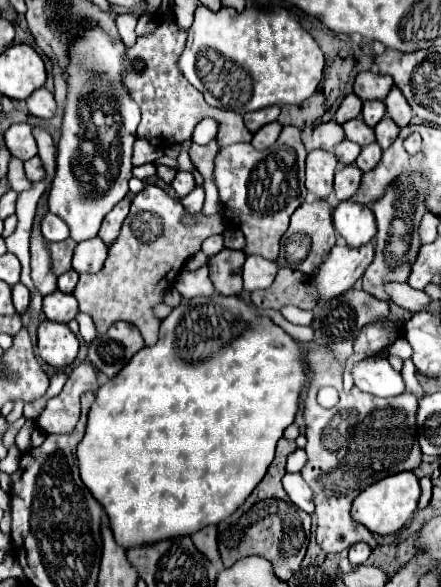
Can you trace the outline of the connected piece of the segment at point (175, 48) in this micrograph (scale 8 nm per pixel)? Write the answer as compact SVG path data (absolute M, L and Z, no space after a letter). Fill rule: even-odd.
M157 19L157 27L153 33L137 37L133 47L125 49L125 87L129 95L141 109L141 123L137 127L137 137L147 139L155 147L175 145L191 139L195 125L205 119L213 117L218 122L218 142L221 147L237 143L237 141L251 141L253 133L243 125L243 117L231 111L223 111L205 103L201 91L197 91L179 71L179 57L185 49L187 29L179 29L175 19Z

